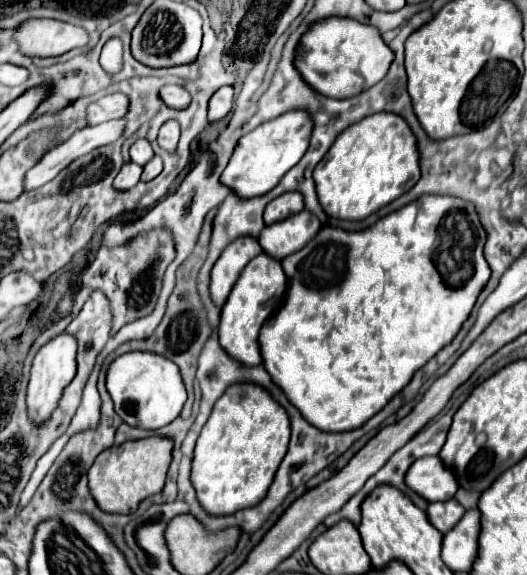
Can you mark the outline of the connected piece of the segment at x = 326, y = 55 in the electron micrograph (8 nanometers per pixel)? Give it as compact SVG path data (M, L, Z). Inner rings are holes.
M327 18L315 22L301 38L299 56L295 60L303 80L309 82L319 94L334 99L357 96L375 86L389 70L393 52L383 42L377 28L355 22L351 18Z

